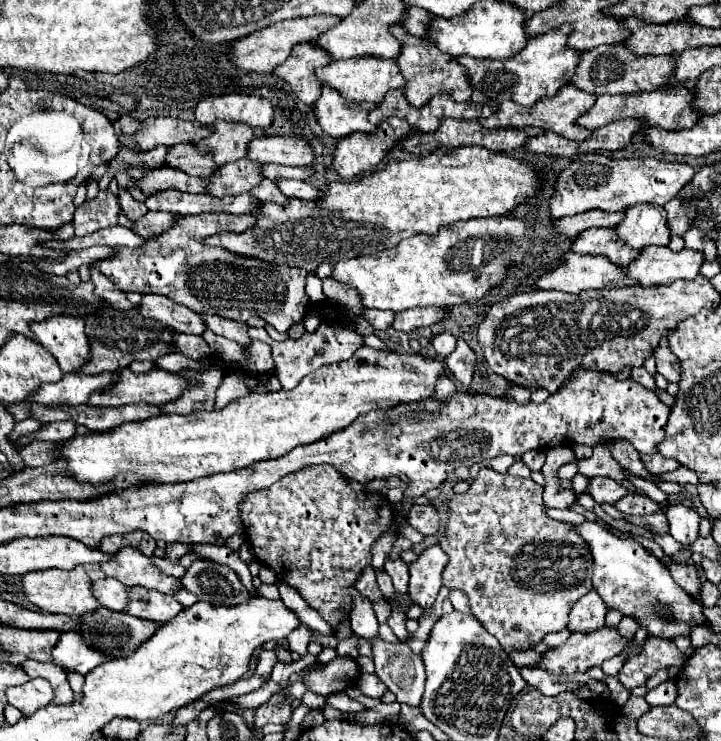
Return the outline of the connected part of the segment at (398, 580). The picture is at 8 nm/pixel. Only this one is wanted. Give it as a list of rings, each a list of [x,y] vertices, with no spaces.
[[[388,559],[384,569],[388,571],[388,575],[394,581],[394,589],[398,593],[406,593],[408,591],[408,565],[402,559]]]

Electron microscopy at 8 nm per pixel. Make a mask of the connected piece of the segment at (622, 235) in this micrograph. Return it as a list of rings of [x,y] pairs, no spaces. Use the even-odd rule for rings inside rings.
[[[640,203],[624,211],[624,219],[614,227],[618,239],[632,249],[644,249],[648,245],[668,245],[670,231],[666,227],[666,215],[662,207]]]

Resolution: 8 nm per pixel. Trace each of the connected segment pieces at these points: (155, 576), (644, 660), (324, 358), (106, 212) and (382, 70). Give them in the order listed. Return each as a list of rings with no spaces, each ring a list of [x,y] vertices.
[[[122,547],[116,551],[110,561],[100,563],[100,571],[106,577],[118,579],[122,585],[142,585],[160,593],[172,593],[176,587],[182,587],[176,577],[156,571],[152,563],[148,563],[148,557],[134,547]]]
[[[646,639],[642,651],[634,655],[634,659],[626,661],[618,678],[626,689],[634,689],[638,685],[644,685],[650,675],[654,675],[658,669],[676,665],[680,667],[684,663],[682,653],[676,649],[674,643],[668,643],[666,639]]]
[[[321,320],[320,327],[314,333],[304,333],[300,339],[284,339],[274,341],[268,335],[265,328],[249,327],[248,334],[251,339],[260,339],[272,347],[272,357],[276,361],[276,377],[282,381],[284,389],[292,389],[298,385],[302,377],[316,371],[322,365],[338,363],[344,359],[350,359],[354,351],[364,344],[363,337],[352,329],[345,328],[341,324]]]
[[[110,191],[98,193],[96,199],[84,201],[76,213],[74,213],[74,229],[78,237],[84,237],[92,231],[112,227],[116,225],[116,217],[120,213],[120,203],[118,197],[114,197]]]
[[[354,57],[344,61],[332,61],[316,71],[316,77],[320,83],[328,83],[340,95],[348,101],[368,101],[368,103],[380,103],[388,89],[402,89],[404,77],[398,71],[398,65],[394,59],[380,59],[380,57]]]

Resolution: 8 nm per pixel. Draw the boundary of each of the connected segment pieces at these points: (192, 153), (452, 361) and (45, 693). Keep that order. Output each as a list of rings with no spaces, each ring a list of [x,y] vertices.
[[[190,143],[168,147],[166,165],[180,169],[194,177],[204,177],[204,179],[208,175],[212,175],[212,171],[216,171],[216,167],[218,167],[210,155],[198,155]]]
[[[460,339],[456,351],[450,353],[450,355],[444,359],[444,363],[446,363],[446,367],[458,377],[458,381],[470,383],[472,373],[474,373],[474,365],[476,365],[476,355],[474,355],[474,351]]]
[[[30,679],[22,685],[6,689],[8,703],[18,707],[24,715],[32,715],[36,709],[48,705],[54,697],[54,691],[46,679]]]

